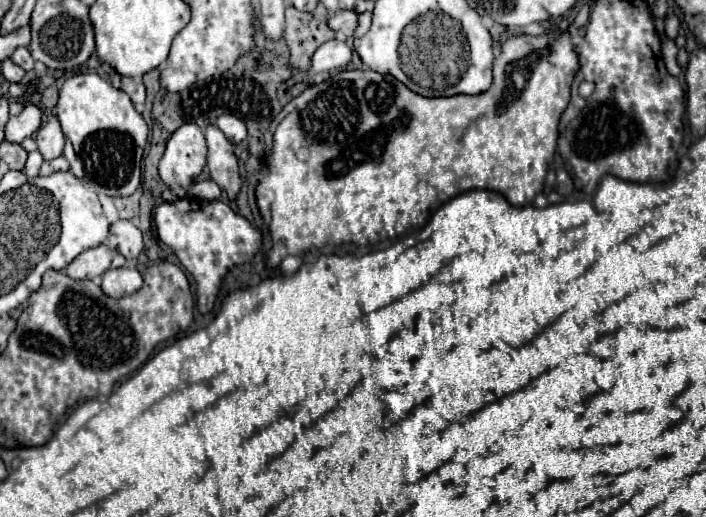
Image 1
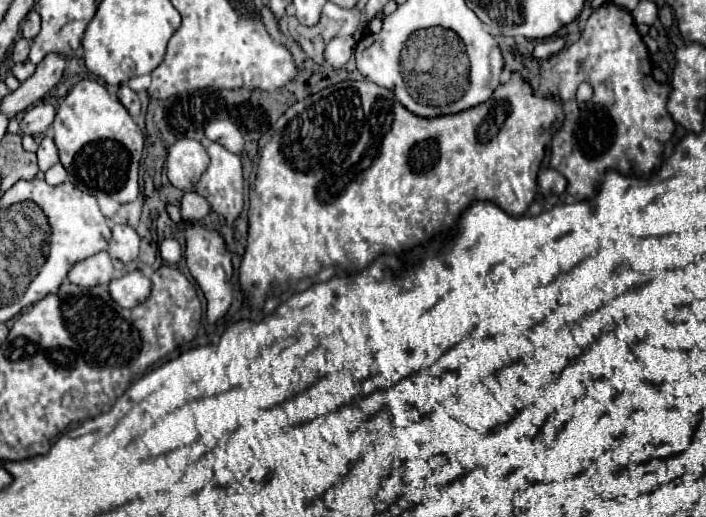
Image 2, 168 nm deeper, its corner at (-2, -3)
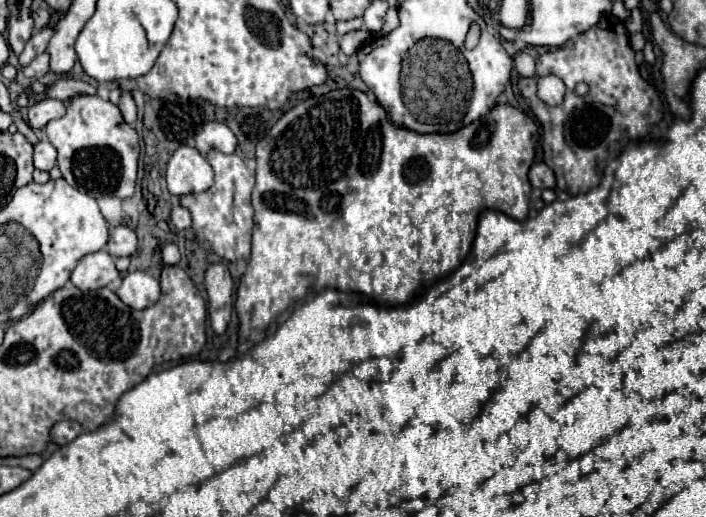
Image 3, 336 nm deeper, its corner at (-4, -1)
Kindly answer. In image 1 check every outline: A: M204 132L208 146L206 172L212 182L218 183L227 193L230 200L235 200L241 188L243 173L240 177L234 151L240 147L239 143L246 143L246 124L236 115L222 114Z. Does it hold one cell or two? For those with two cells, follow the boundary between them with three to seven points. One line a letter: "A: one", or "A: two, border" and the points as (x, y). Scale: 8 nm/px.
A: two, border (215, 123), (225, 136), (236, 148)

